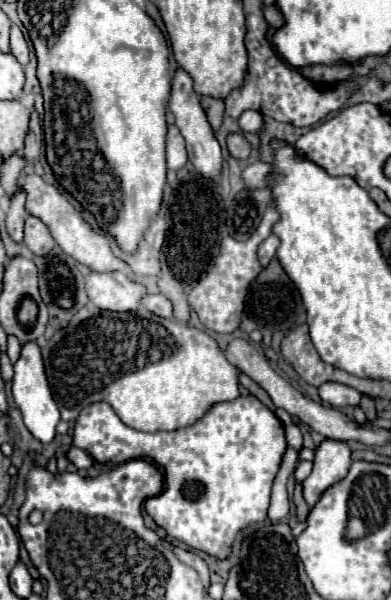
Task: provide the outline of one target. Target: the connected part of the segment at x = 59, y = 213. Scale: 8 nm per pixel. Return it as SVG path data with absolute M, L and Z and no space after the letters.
M26 173L22 177L22 185L20 185L20 191L26 193L26 203L24 203L24 209L28 215L34 215L38 219L42 219L46 223L46 227L50 229L54 241L60 245L60 249L74 257L78 263L86 265L88 269L92 271L98 271L98 273L106 273L106 271L126 271L128 265L120 259L116 259L110 251L110 243L106 241L104 235L100 233L94 233L90 229L90 225L80 217L80 213L74 211L74 207L66 201L66 197L52 185L48 185L42 177L38 177L36 173Z

